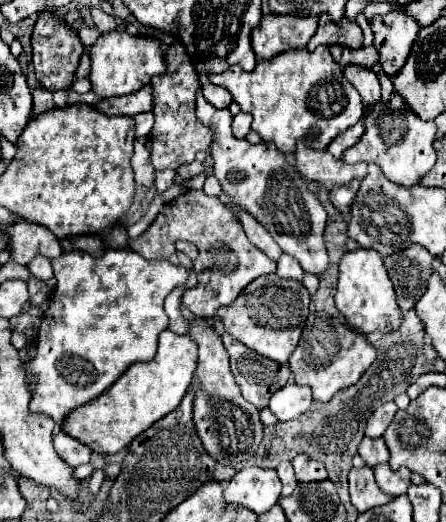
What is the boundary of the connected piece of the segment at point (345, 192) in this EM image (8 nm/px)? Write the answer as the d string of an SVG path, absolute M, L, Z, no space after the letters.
M351 180L349 184L343 184L343 186L337 186L329 192L329 200L335 204L335 208L339 208L343 214L349 214L351 210L351 204L353 204L353 198L357 194L357 188L359 188L359 180Z

